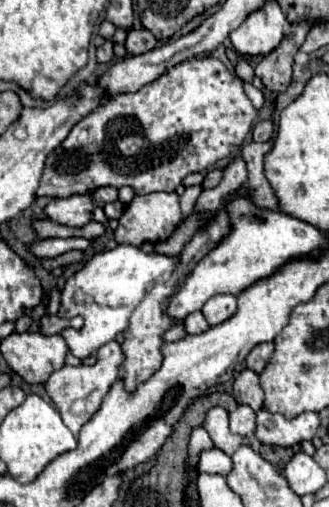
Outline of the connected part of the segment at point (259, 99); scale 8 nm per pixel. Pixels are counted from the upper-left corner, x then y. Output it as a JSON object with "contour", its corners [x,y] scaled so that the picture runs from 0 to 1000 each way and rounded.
{"contour":[[[745,162],[739,166],[739,174],[745,174],[745,185],[757,189],[757,197],[763,197],[763,205],[787,217],[793,209],[799,209],[799,201],[805,201],[805,193],[799,193],[799,181],[787,178],[787,174],[775,174],[769,166],[757,166],[757,162]]]}

